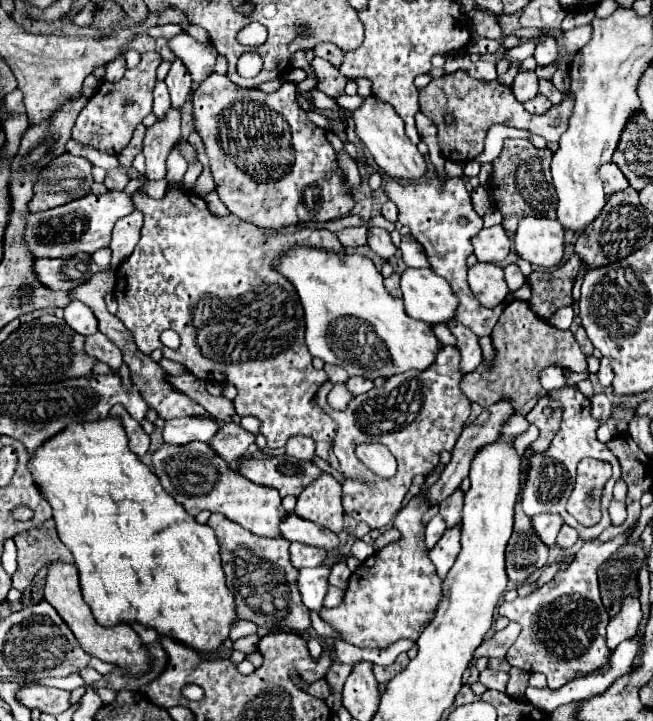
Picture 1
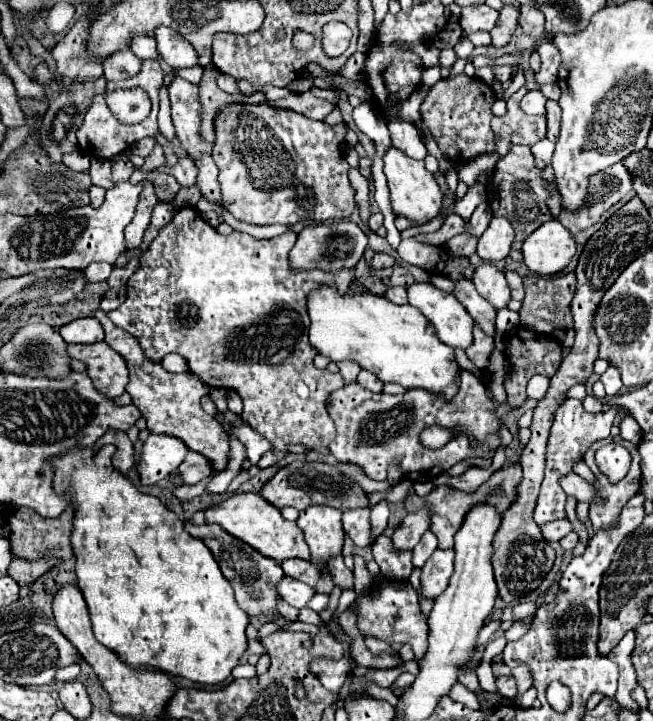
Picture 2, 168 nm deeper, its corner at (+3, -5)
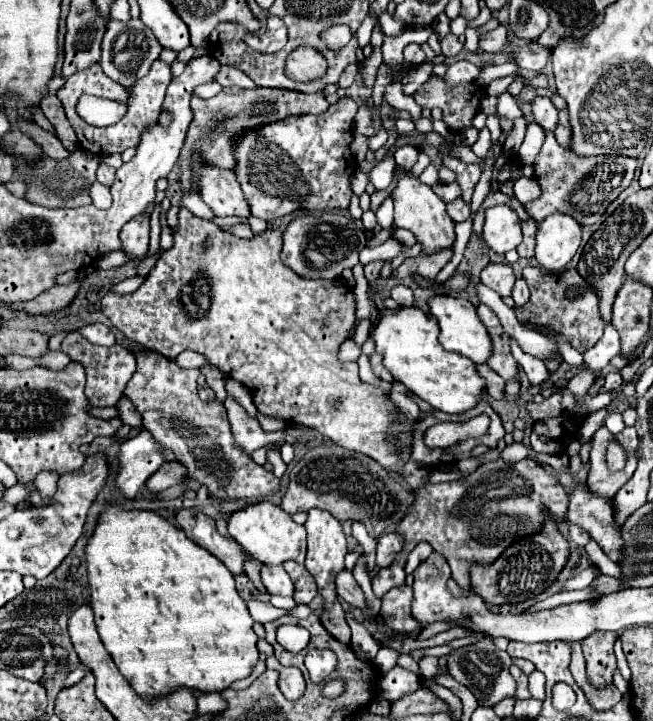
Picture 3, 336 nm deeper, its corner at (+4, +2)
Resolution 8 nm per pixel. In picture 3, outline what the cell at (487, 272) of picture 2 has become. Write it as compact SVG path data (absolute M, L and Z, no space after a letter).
M489 263L481 271L481 283L497 291L501 297L507 297L515 285L515 273L507 263Z

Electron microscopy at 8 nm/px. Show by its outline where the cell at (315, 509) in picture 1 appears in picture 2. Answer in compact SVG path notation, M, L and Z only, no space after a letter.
M312 504L300 510L296 524L304 532L306 544L312 552L312 564L326 562L330 556L342 552L344 530L342 530L342 510L324 504Z

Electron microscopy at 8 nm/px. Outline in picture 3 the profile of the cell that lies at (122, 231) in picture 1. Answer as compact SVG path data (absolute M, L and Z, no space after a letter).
M133 219L121 229L121 249L129 259L141 257L149 247L149 219Z

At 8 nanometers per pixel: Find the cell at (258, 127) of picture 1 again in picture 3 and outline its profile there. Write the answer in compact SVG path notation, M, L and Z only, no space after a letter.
M343 97L335 105L329 105L323 115L287 117L285 121L265 125L237 139L233 151L237 157L235 175L239 175L251 215L273 221L297 209L347 209L353 195L349 185L353 175L353 155L349 145L356 113L355 101Z

